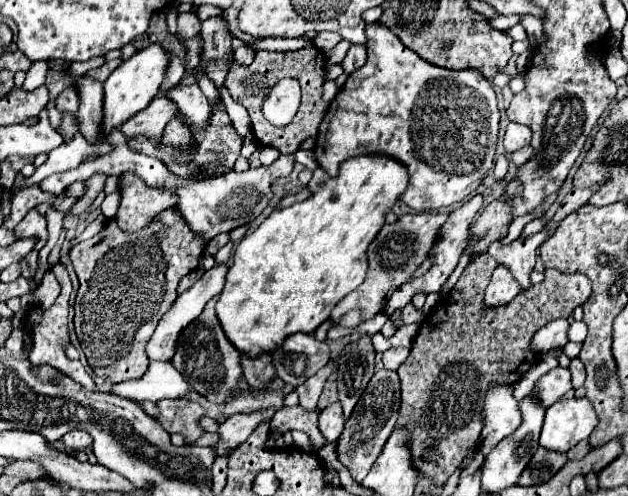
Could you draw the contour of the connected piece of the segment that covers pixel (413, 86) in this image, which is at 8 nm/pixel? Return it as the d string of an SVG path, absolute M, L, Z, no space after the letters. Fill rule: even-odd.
M380 21L366 25L366 37L368 61L364 63L364 67L348 75L346 85L336 93L320 123L314 145L318 165L328 175L336 175L338 165L350 157L368 153L392 155L410 171L408 191L400 197L408 207L426 211L464 201L494 167L500 113L490 81L480 75L480 71L450 71L424 63L424 59L404 47L400 39L392 35L392 31L388 31L388 27Z

